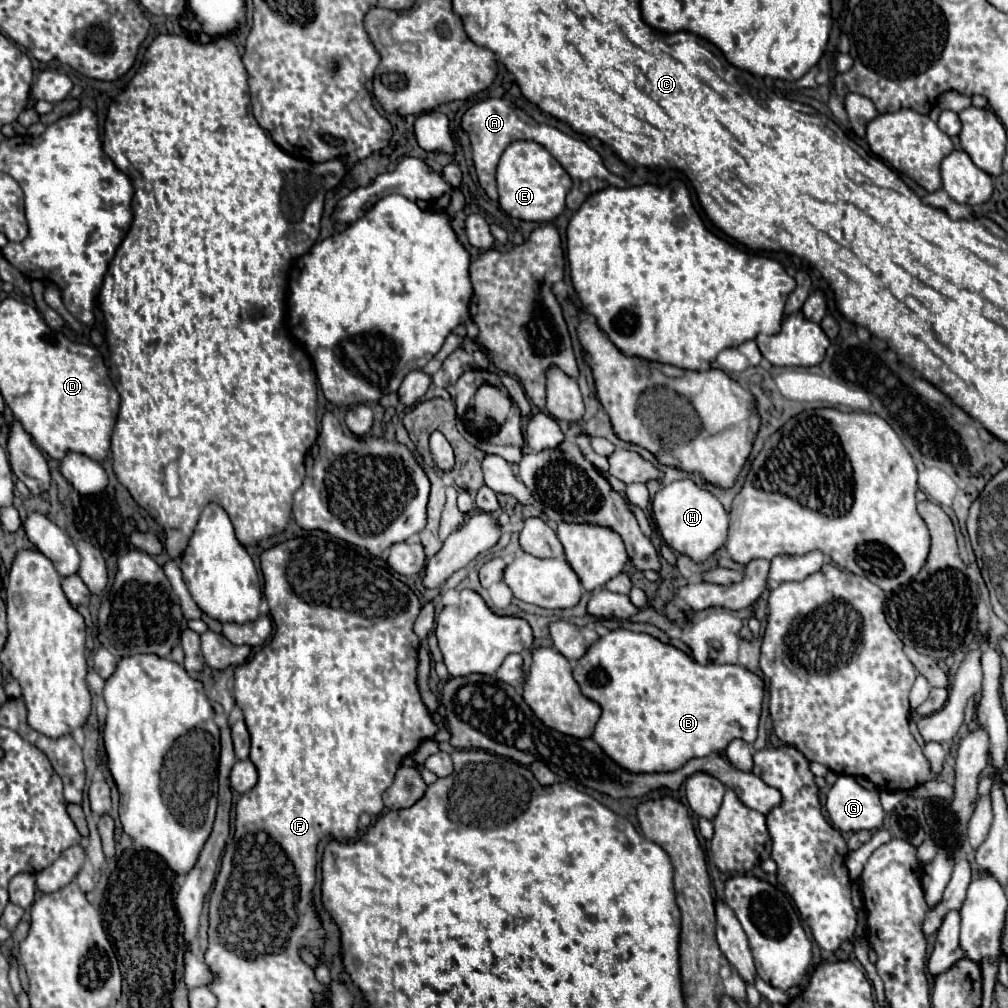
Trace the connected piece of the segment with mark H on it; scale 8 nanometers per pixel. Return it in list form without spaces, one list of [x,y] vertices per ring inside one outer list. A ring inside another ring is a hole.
[[[684,478],[670,482],[658,490],[652,500],[652,514],[656,526],[666,540],[666,544],[680,554],[690,556],[692,560],[706,560],[712,556],[726,540],[728,532],[728,512],[720,504],[720,500],[708,490],[700,488],[694,480]]]

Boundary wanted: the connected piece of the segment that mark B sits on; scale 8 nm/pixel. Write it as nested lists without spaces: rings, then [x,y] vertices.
[[[614,630],[600,636],[586,654],[576,662],[574,680],[580,692],[600,704],[602,716],[594,728],[592,740],[620,768],[632,774],[656,774],[682,768],[690,758],[710,756],[728,746],[730,740],[742,738],[752,744],[758,735],[758,720],[764,696],[762,680],[742,666],[732,664],[698,664],[682,650],[662,644],[648,634]]]

